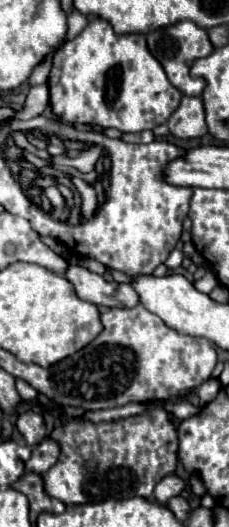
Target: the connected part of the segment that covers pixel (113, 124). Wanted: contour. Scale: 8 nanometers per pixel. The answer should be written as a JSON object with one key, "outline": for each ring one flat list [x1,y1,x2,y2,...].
{"outline":[[91,18,79,36,53,54,47,86,51,112,65,124,117,128,119,132,153,130,165,124,183,96,147,50,143,34,115,34,103,18]]}

